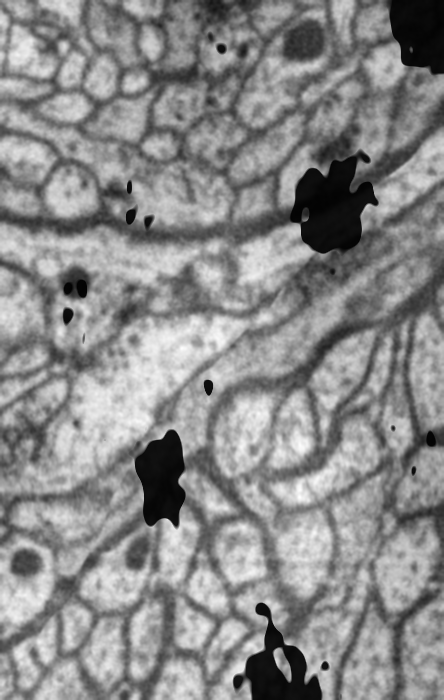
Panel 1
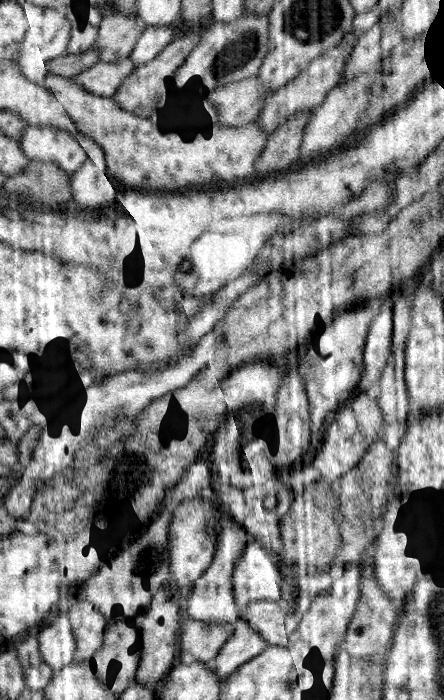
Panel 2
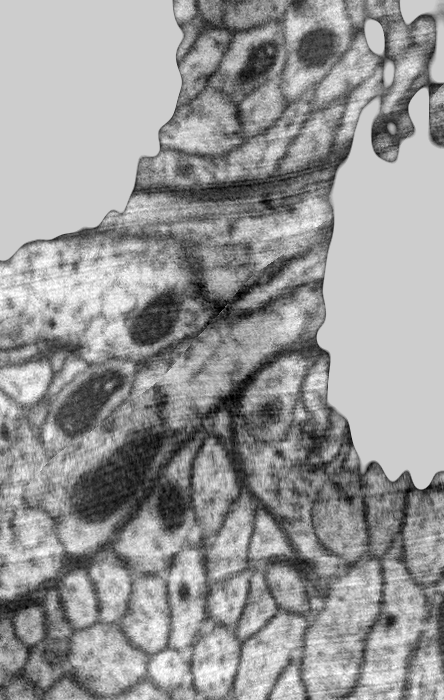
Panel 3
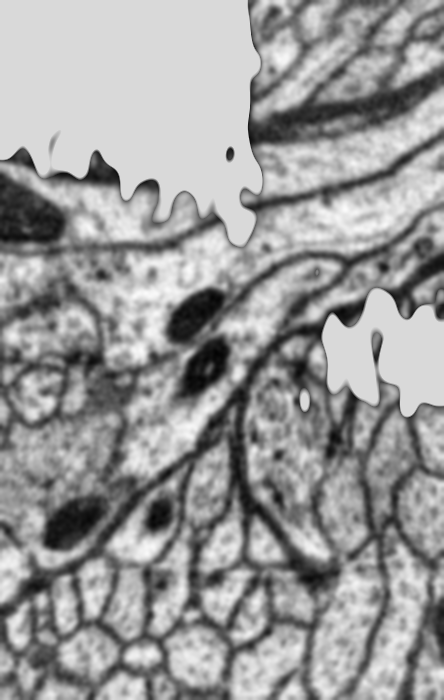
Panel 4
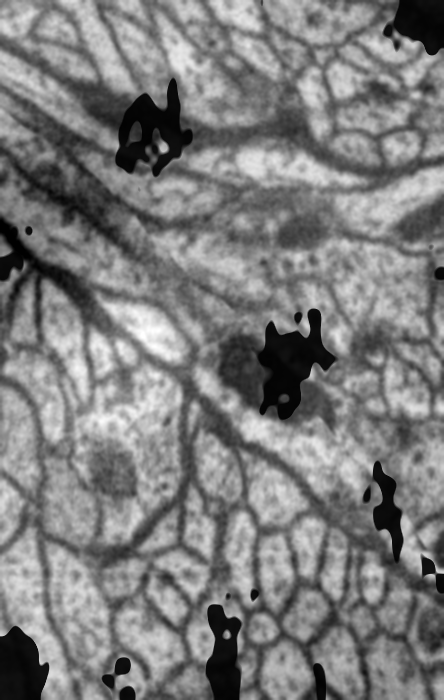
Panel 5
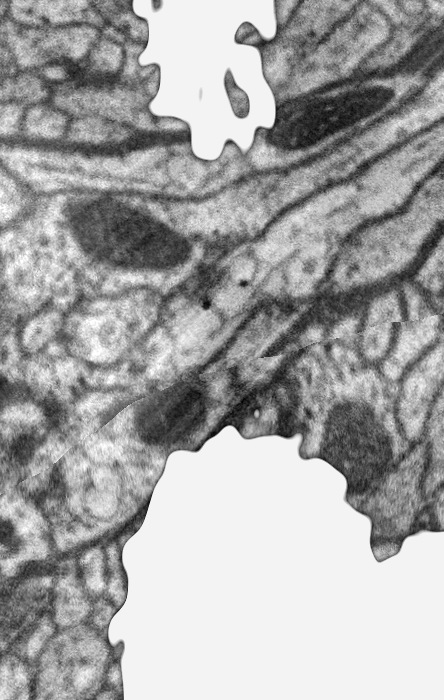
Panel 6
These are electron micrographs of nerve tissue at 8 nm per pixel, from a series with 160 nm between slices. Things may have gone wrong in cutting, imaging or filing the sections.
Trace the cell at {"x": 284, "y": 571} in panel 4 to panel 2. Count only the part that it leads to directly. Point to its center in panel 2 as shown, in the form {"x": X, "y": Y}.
{"x": 273, "y": 623}

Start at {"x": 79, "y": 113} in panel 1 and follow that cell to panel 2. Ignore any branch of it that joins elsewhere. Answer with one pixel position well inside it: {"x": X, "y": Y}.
{"x": 103, "y": 79}

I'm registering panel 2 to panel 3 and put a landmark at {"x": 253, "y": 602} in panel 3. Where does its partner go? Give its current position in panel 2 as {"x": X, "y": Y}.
{"x": 250, "y": 629}

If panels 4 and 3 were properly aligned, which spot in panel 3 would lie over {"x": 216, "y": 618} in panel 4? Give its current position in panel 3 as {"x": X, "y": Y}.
{"x": 239, "y": 603}

